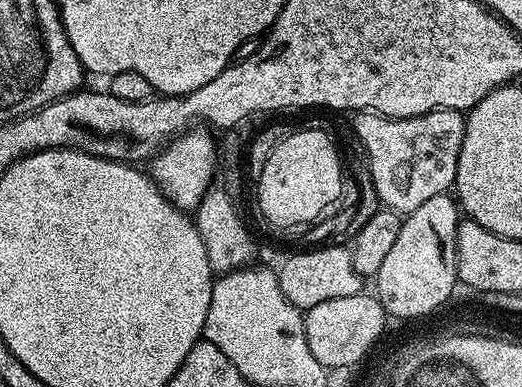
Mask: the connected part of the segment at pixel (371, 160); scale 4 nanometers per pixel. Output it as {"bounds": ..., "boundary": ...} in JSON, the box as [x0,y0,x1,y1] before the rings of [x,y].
{"bounds":[351,108,465,214],"boundary":[[[435,108],[433,112],[401,120],[393,120],[390,116],[367,110],[361,110],[351,117],[352,128],[356,131],[365,154],[368,155],[367,171],[373,178],[377,197],[385,209],[397,214],[413,212],[418,210],[418,206],[422,206],[422,202],[445,195],[455,185],[465,119],[465,113],[458,108]]]}

